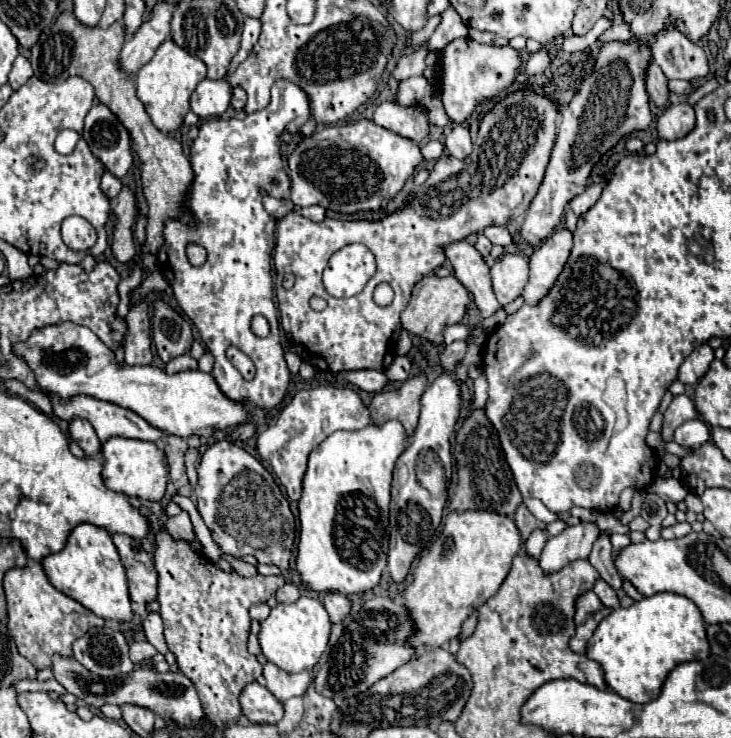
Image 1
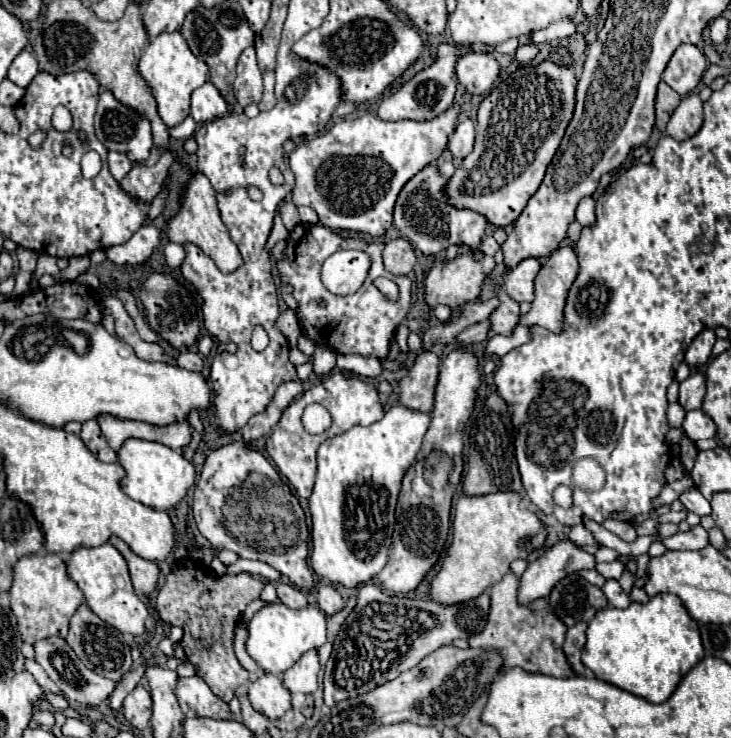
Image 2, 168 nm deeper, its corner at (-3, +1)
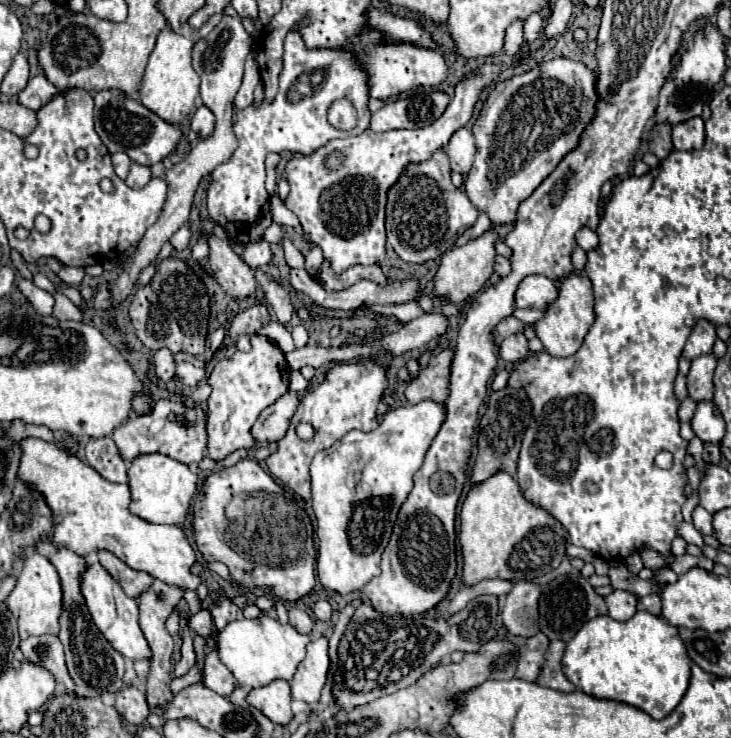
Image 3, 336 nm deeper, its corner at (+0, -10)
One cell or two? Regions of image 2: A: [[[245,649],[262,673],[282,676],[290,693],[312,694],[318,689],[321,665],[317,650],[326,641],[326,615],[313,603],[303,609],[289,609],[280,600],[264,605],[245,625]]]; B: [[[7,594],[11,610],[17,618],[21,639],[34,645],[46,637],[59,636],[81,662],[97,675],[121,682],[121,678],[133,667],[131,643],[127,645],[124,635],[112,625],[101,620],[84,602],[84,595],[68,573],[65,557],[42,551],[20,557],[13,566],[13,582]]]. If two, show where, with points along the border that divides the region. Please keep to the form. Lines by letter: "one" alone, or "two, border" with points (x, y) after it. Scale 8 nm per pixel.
A: two, border (316, 650), (310, 648), (281, 675)
B: two, border (83, 602), (75, 609), (68, 620), (68, 629), (63, 637)

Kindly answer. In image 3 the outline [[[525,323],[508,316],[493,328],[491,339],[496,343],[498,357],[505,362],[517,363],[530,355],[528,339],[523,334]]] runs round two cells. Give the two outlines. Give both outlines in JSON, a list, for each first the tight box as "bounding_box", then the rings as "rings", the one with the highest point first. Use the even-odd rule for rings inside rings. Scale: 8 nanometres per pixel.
[{"bounding_box":[491,316,525,346],"rings":[[[508,316],[494,326],[491,339],[496,343],[496,346],[499,346],[507,336],[511,336],[515,332],[523,332],[524,326],[525,323],[520,319]]]},{"bounding_box":[497,332,530,363],"rings":[[[515,332],[511,336],[507,336],[502,343],[497,346],[498,357],[505,362],[517,363],[522,359],[526,359],[530,355],[528,350],[528,339],[523,332]]]}]

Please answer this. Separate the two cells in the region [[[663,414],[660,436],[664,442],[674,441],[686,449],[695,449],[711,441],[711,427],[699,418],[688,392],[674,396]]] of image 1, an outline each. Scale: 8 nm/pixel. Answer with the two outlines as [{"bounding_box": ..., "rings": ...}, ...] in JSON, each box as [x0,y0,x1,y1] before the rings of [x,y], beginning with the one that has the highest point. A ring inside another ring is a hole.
[{"bounding_box":[659,392,699,442],"rings":[[[688,392],[674,396],[673,399],[663,414],[663,425],[659,431],[664,442],[673,441],[674,431],[683,422],[699,418],[692,396]]]},{"bounding_box":[673,418,711,449],"rings":[[[701,418],[683,422],[674,431],[673,441],[686,449],[695,449],[711,441],[711,427]]]}]

